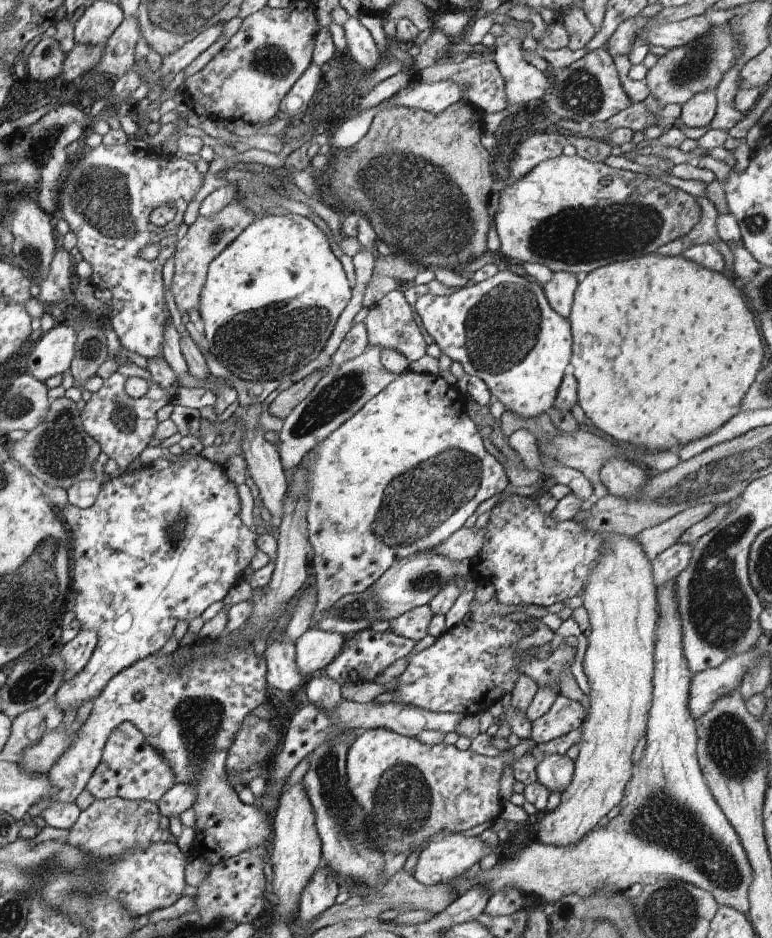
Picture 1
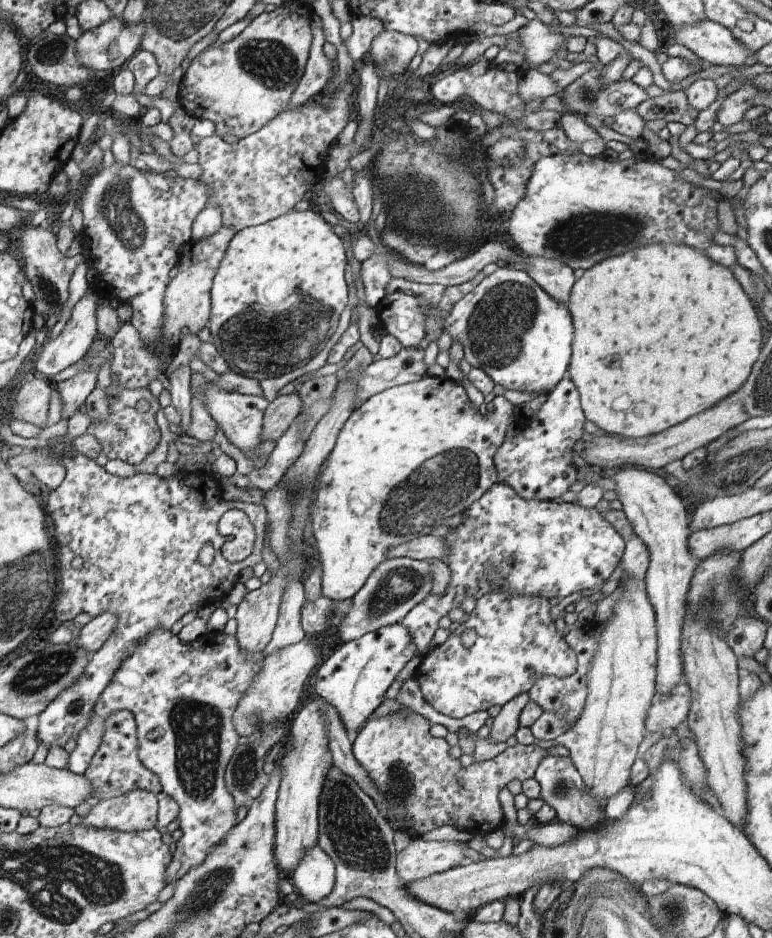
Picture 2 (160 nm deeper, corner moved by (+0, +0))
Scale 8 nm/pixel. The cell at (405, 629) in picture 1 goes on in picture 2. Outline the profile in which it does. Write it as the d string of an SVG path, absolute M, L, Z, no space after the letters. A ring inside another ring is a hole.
M500 482L494 483L463 515L463 522L443 537L443 544L448 552L443 561L451 572L447 589L442 594L431 592L422 602L411 608L400 622L410 631L422 658L432 649L432 637L439 628L440 618L444 618L452 609L462 606L463 600L473 598L477 601L494 589L507 593L536 595L549 600L554 596L564 598L580 590L598 588L615 572L614 569L625 549L623 536L598 510L564 501L558 504L554 501L526 500L518 496L510 485ZM488 565L494 565L496 570L486 568Z

